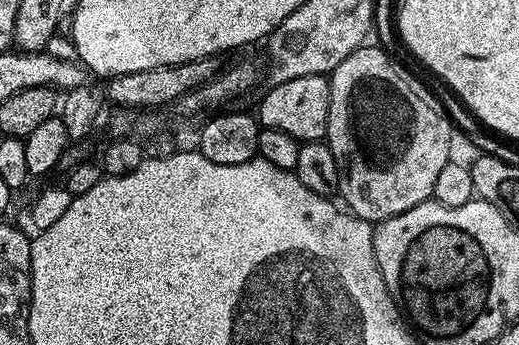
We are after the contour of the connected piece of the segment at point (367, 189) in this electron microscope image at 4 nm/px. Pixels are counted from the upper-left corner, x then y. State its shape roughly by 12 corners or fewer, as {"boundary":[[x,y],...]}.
{"boundary":[[378,46],[330,80],[340,198],[371,224],[433,195],[456,130]]}

